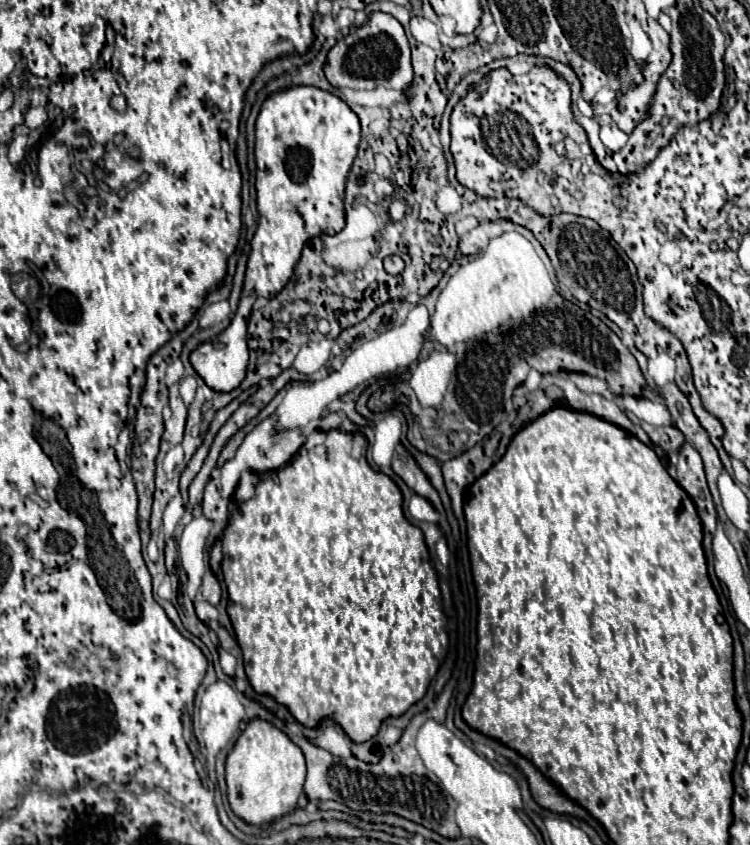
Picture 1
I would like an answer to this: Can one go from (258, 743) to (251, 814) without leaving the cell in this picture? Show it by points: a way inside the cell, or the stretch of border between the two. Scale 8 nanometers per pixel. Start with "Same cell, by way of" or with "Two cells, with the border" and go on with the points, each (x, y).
Same cell, by way of (251, 778)

